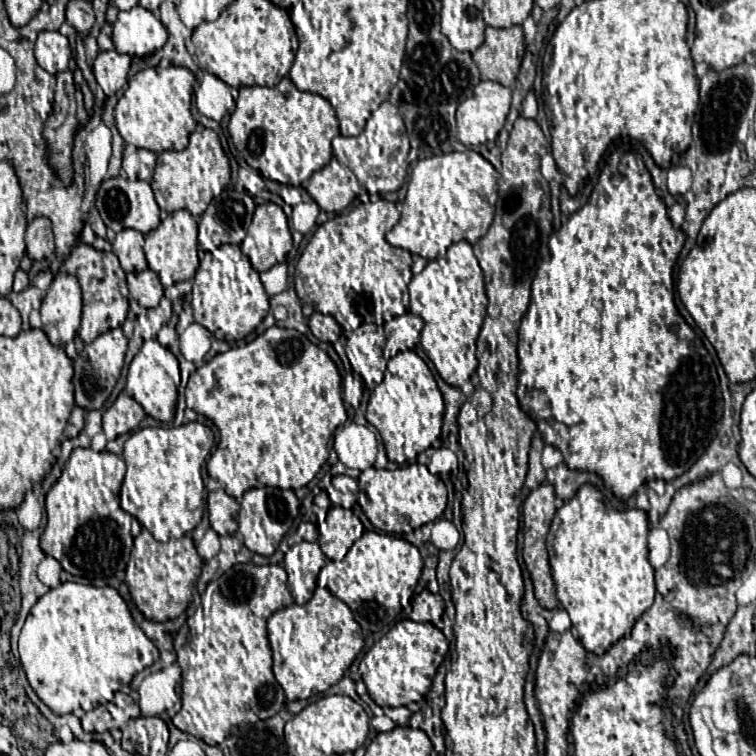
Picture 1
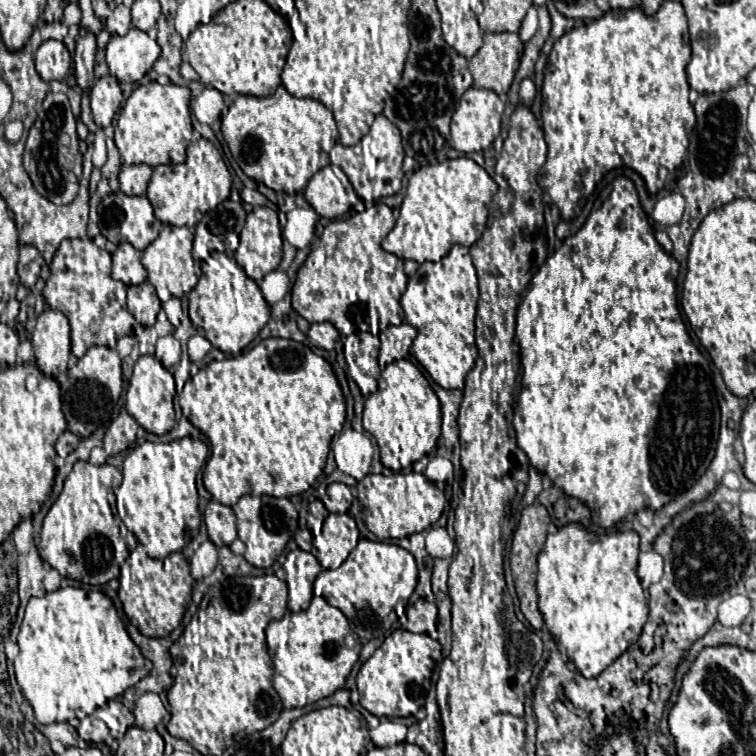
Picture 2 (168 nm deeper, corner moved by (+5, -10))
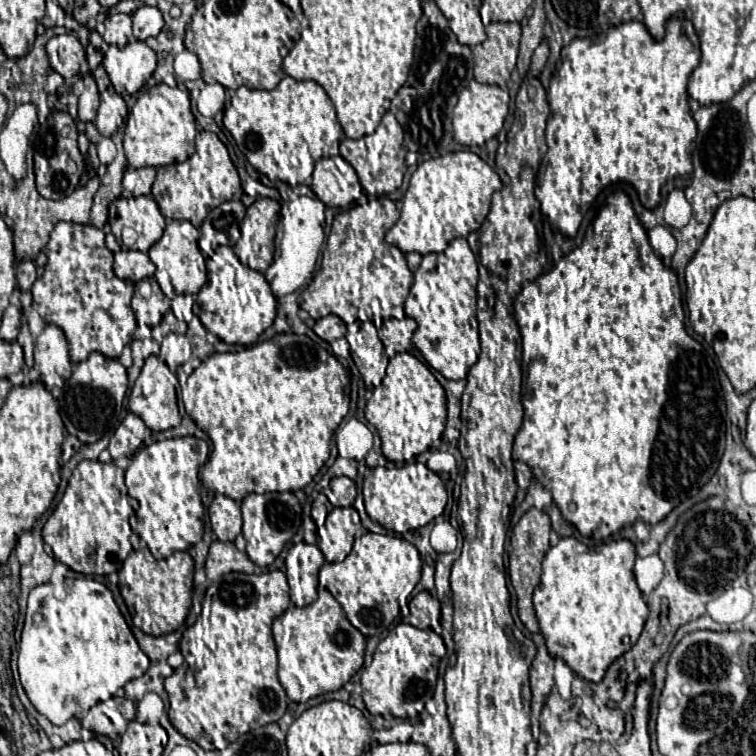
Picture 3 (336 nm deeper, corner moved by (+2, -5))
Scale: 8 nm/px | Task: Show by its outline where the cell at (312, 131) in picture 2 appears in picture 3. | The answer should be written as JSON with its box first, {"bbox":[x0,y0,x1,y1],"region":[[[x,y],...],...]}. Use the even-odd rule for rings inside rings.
{"bbox":[223,75,343,187],"region":[[[289,75],[273,91],[239,87],[231,97],[229,111],[231,115],[223,115],[223,125],[249,163],[269,179],[281,179],[291,187],[305,183],[313,173],[315,161],[327,157],[331,147],[343,137],[325,89],[315,81],[297,81]]]}

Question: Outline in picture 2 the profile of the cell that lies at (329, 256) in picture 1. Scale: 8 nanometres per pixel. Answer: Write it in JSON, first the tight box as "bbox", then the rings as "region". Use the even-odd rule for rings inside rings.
{"bbox":[292,202,408,336],"region":[[[380,202],[366,203],[362,214],[354,214],[344,220],[332,220],[316,248],[308,254],[304,264],[300,266],[294,286],[292,286],[292,308],[306,318],[310,324],[314,322],[330,322],[338,328],[342,336],[352,332],[381,332],[388,326],[402,324],[400,314],[400,296],[404,294],[408,283],[408,276],[404,274],[402,260],[390,252],[382,250],[382,240],[394,228],[396,219],[391,208]]]}

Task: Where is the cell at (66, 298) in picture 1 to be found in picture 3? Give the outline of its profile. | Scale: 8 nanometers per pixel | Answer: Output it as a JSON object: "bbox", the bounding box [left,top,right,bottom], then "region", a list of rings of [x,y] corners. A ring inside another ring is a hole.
{"bbox":[35,325,71,391],"region":[[[47,325],[43,333],[35,339],[35,371],[39,373],[39,381],[51,391],[55,387],[63,387],[65,381],[71,377],[71,359],[67,351],[67,339],[63,331],[55,325]]]}

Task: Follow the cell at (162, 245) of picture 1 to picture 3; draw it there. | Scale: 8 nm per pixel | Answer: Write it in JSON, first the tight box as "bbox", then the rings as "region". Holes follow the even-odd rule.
{"bbox":[149,221,207,299],"region":[[[169,221],[163,237],[149,249],[149,257],[157,267],[155,279],[169,299],[175,295],[195,295],[207,281],[205,257],[197,245],[199,237],[199,229],[189,221]]]}

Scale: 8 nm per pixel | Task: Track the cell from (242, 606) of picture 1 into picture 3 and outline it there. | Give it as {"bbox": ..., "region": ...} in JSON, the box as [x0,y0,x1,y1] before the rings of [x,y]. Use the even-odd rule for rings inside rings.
{"bbox":[165,571,289,751],"region":[[[269,571],[263,575],[229,573],[207,589],[199,623],[189,627],[181,639],[185,663],[165,679],[169,721],[181,735],[195,741],[205,751],[215,751],[225,749],[239,735],[245,735],[253,723],[269,725],[283,717],[289,699],[277,679],[277,653],[271,623],[289,607],[289,603],[289,585],[283,571]]]}

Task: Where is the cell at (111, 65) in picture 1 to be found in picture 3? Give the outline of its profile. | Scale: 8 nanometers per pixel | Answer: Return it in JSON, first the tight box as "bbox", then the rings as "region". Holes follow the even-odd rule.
{"bbox":[95,87,127,137],"region":[[[107,87],[107,91],[101,93],[101,105],[97,111],[95,127],[103,137],[111,137],[127,119],[127,105],[121,95],[115,93],[113,87]]]}

